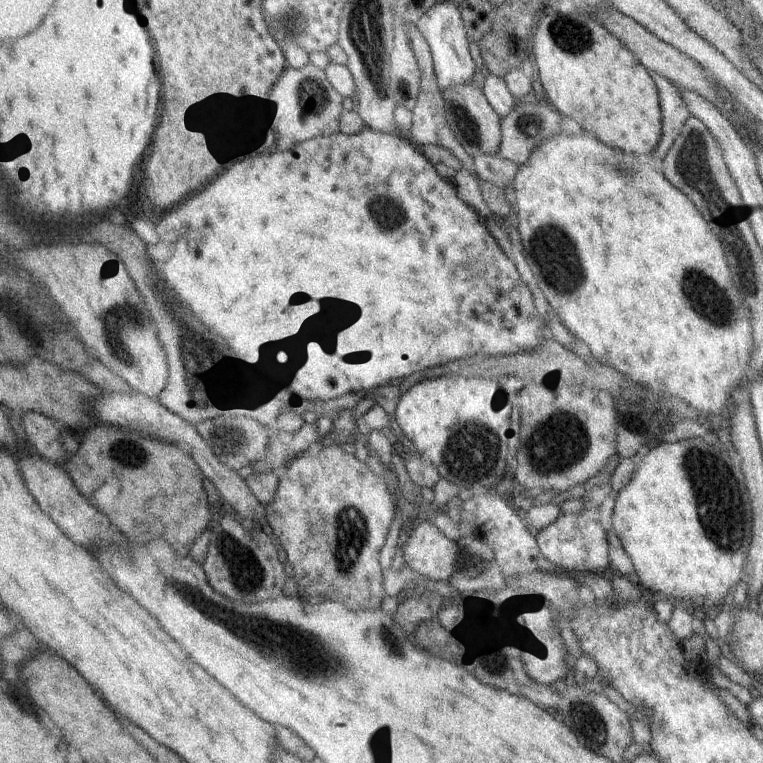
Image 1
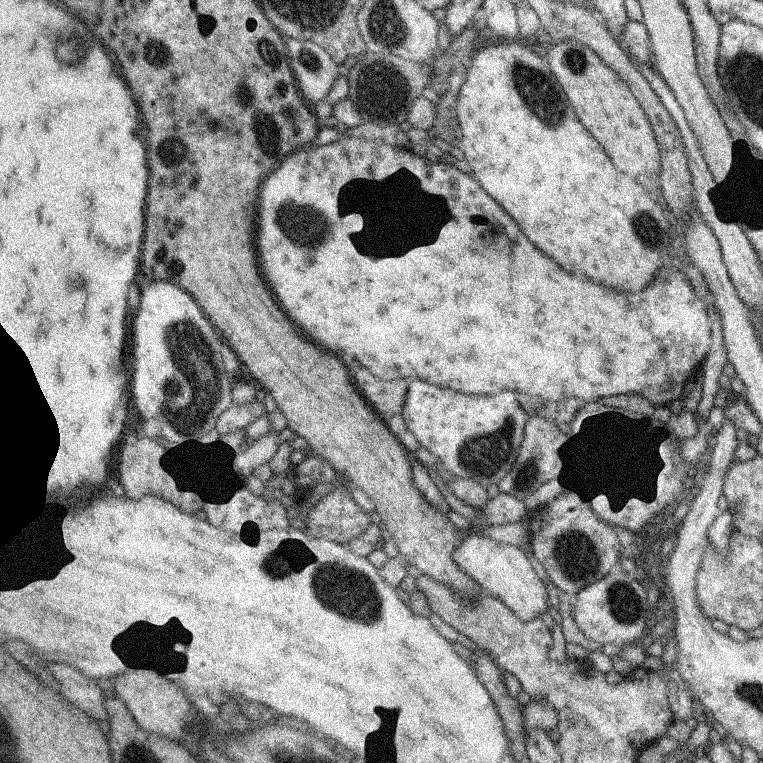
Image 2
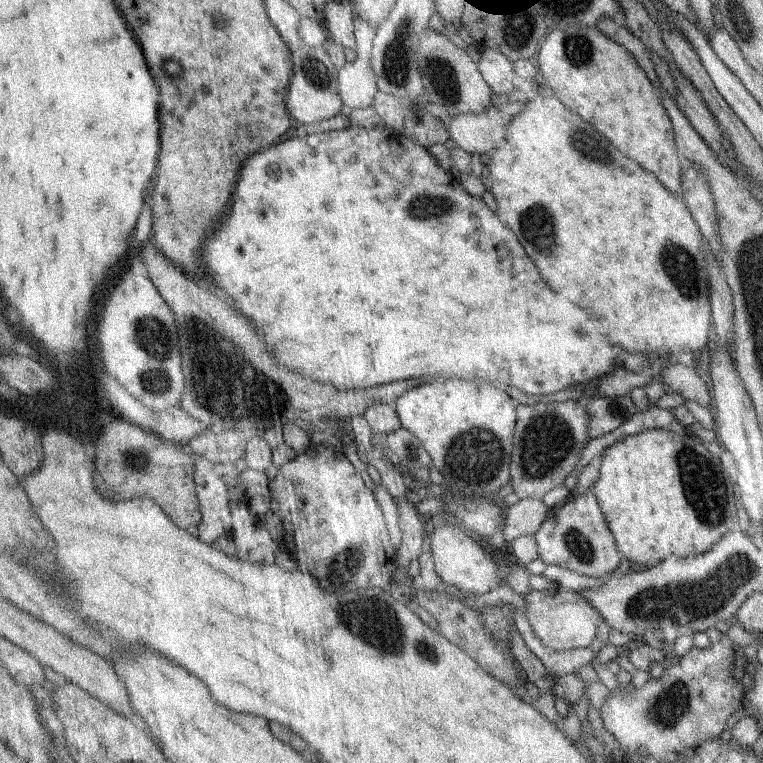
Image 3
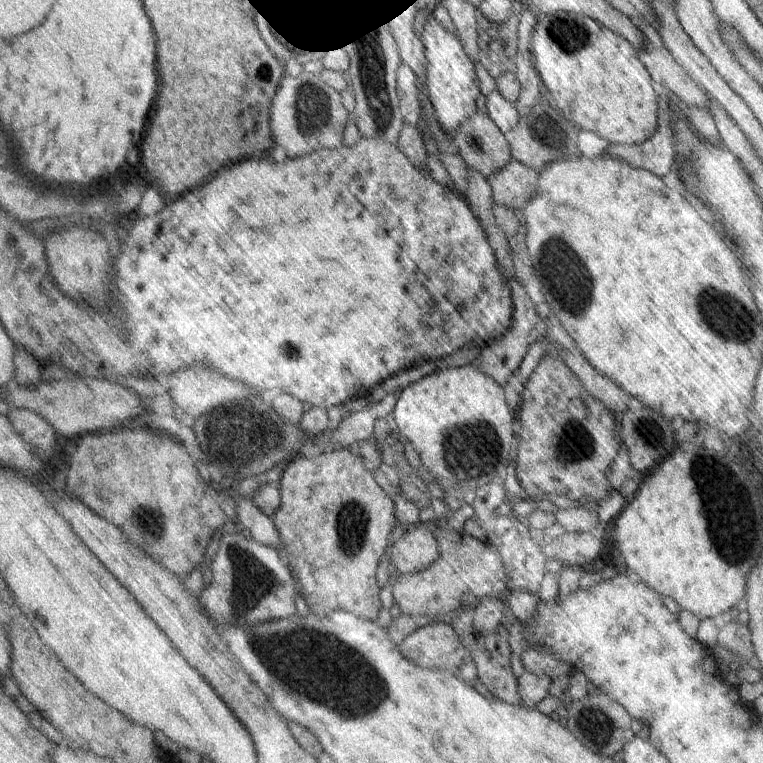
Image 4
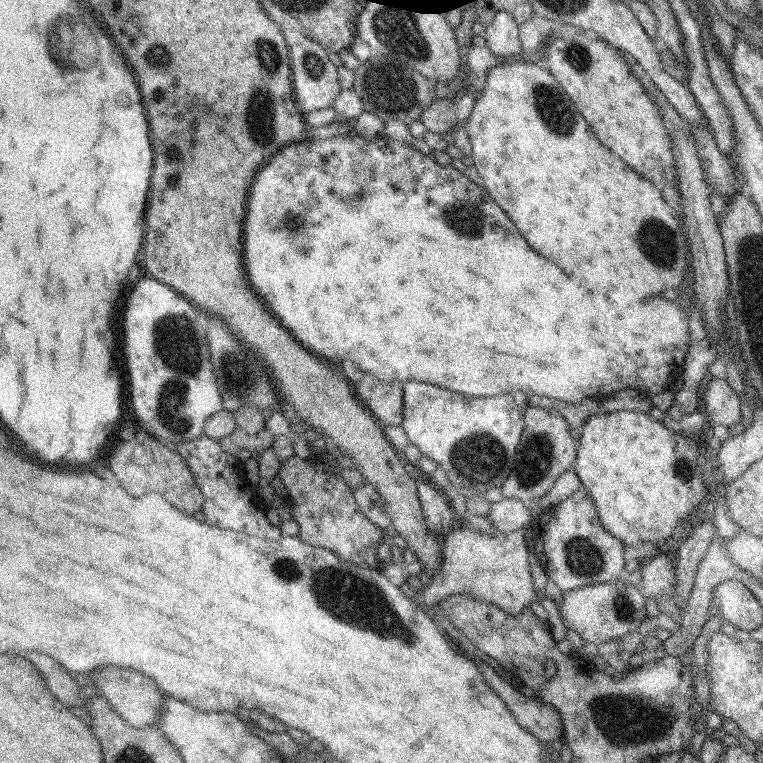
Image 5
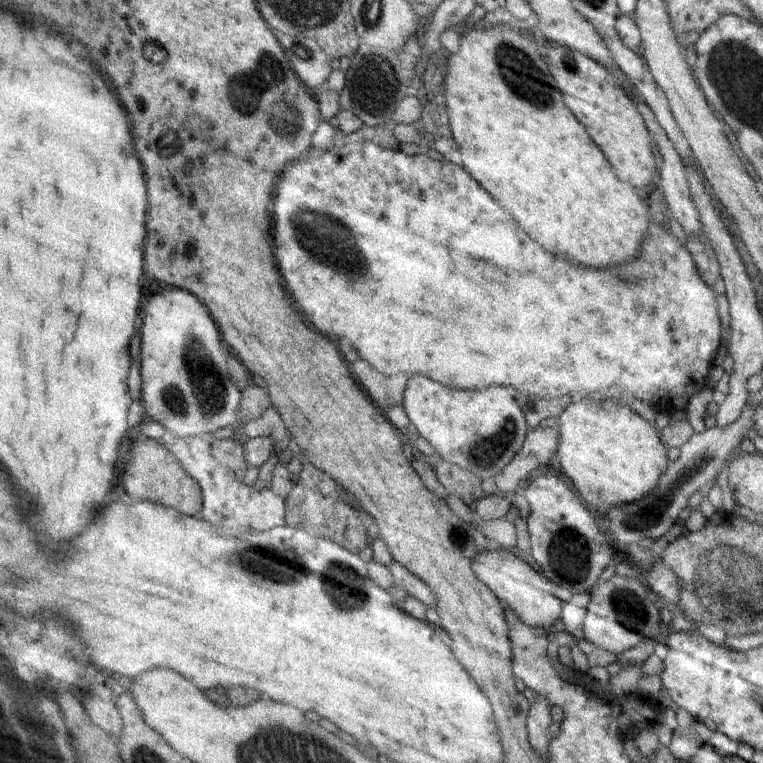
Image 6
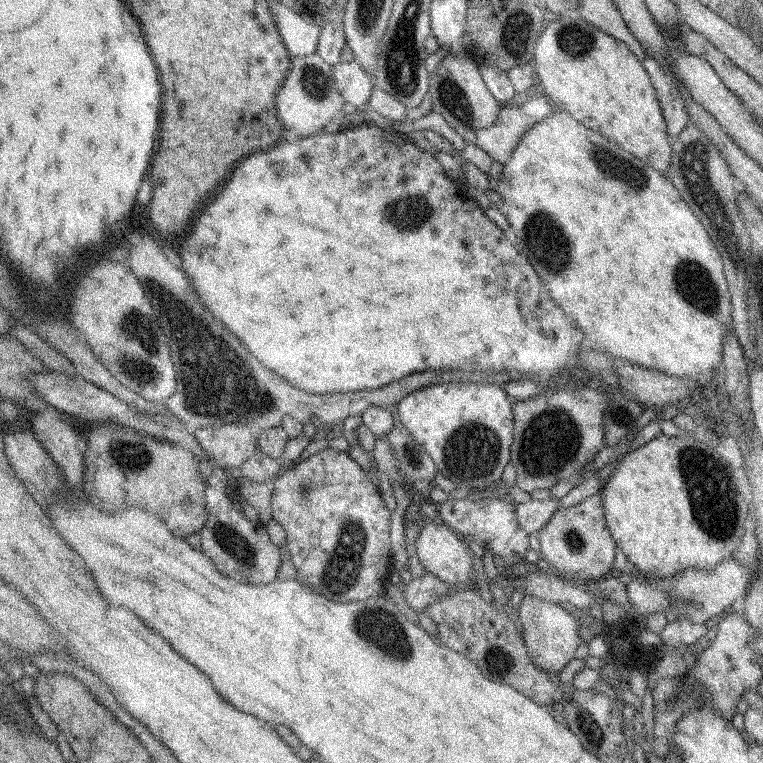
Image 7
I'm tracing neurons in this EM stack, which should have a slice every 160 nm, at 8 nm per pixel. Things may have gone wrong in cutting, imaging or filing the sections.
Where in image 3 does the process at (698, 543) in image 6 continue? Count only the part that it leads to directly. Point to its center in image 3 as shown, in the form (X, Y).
(756, 615)

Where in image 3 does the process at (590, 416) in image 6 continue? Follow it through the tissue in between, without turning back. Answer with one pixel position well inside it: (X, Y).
(664, 495)

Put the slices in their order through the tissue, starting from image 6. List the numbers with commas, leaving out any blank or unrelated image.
6, 2, 5, 3, 7, 1, 4

